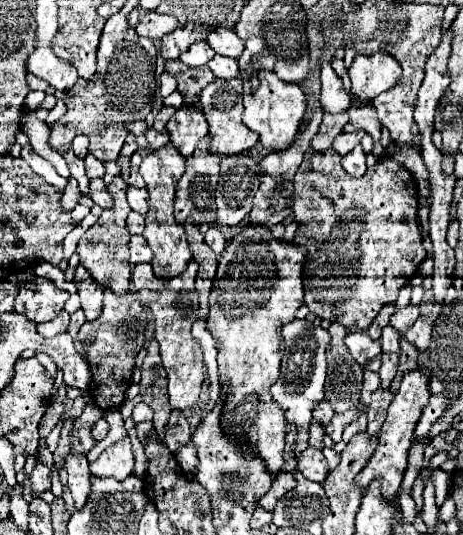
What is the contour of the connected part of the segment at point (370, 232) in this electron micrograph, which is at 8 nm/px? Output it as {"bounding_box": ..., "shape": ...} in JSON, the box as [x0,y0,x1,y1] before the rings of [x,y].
{"bounding_box":[293,149,427,331],"shape":[[[309,149],[305,159],[293,179],[293,215],[299,223],[293,245],[305,245],[305,305],[309,311],[323,321],[337,321],[347,327],[347,331],[367,329],[383,305],[395,303],[397,293],[415,275],[427,251],[421,241],[421,229],[417,221],[419,193],[413,175],[393,157],[379,159],[367,173],[359,179],[349,175],[342,168],[337,151],[319,152]]]}

